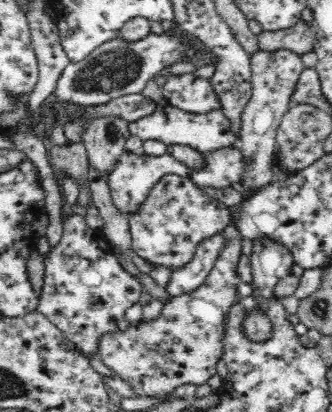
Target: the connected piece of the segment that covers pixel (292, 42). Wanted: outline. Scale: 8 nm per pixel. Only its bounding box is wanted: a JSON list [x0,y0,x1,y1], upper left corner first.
[256,19,316,56]

